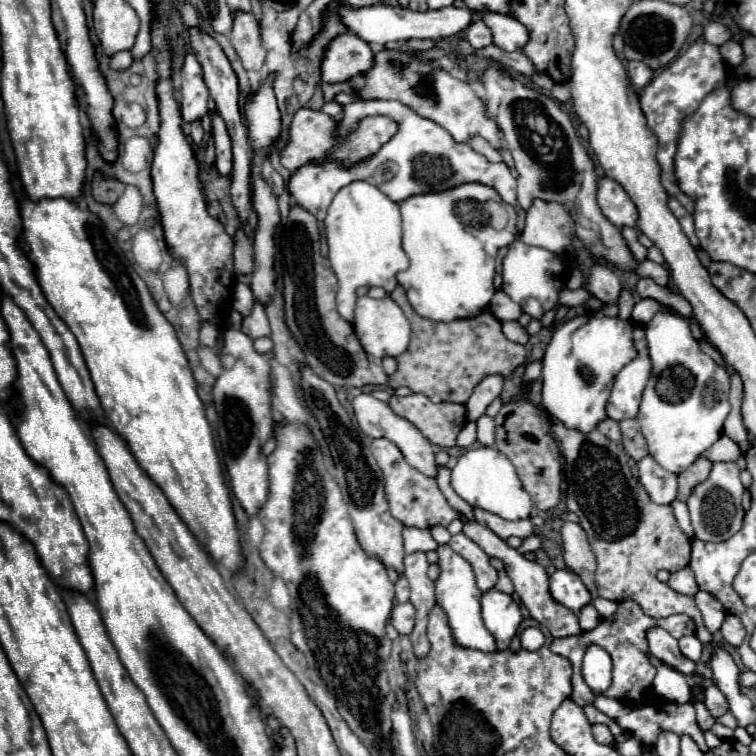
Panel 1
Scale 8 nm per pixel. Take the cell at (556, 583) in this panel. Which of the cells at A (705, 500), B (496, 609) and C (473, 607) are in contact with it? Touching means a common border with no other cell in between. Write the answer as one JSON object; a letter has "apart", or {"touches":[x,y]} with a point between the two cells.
{"A":"apart","B":"apart","C":"apart"}

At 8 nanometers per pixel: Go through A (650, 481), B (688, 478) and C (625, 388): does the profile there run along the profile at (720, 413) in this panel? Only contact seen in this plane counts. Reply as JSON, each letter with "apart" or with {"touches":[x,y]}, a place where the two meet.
{"A":{"touches":[661,465]},"B":{"touches":[688,467]},"C":{"touches":[650,371]}}

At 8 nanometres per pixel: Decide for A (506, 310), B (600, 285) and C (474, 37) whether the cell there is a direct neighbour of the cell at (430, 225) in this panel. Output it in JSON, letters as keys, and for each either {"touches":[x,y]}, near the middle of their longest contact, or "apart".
{"A":{"touches":[490,299]},"B":"apart","C":"apart"}

